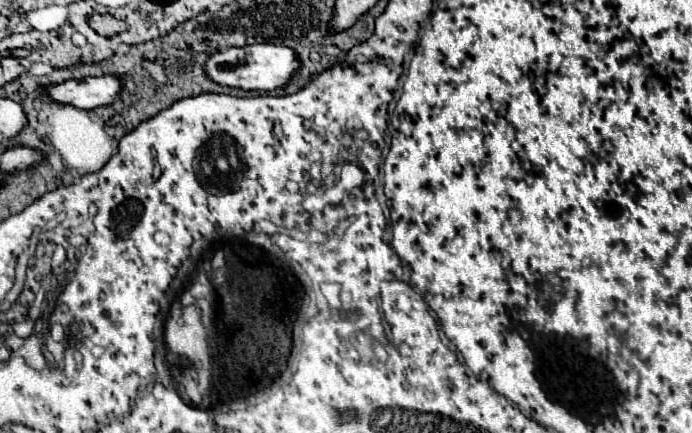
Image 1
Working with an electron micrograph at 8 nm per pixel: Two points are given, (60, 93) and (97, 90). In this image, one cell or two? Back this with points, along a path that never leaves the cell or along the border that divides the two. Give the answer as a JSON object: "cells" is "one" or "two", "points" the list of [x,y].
{"cells":"one","points":[[79,92]]}

